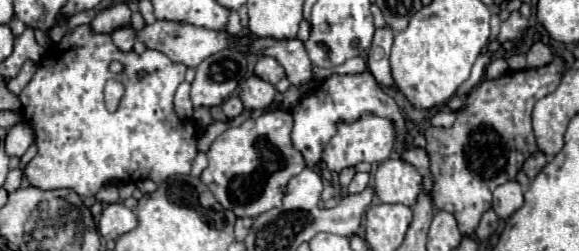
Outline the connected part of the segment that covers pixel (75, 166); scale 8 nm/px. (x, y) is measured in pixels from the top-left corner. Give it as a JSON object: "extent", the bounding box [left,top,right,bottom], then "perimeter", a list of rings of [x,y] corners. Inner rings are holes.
{"extent":[19,25,197,197],"perimeter":[[[89,25],[75,27],[73,33],[67,33],[63,39],[69,45],[63,45],[55,53],[55,59],[39,61],[31,83],[19,95],[23,103],[23,119],[31,125],[39,147],[37,155],[23,169],[27,181],[39,189],[73,189],[79,197],[93,197],[107,183],[133,181],[133,177],[135,181],[151,179],[161,183],[171,175],[187,175],[191,171],[193,157],[197,155],[197,127],[189,121],[181,121],[173,111],[173,95],[177,85],[185,79],[187,67],[173,63],[167,55],[161,55],[161,51],[147,49],[141,55],[135,51],[125,53],[115,47],[111,35],[95,33]],[[111,61],[121,61],[125,71],[113,75],[109,71]],[[141,69],[149,73],[143,79],[137,77],[137,71]],[[107,79],[117,79],[125,87],[125,97],[121,97],[115,113],[109,113],[103,101],[103,87]]]}

